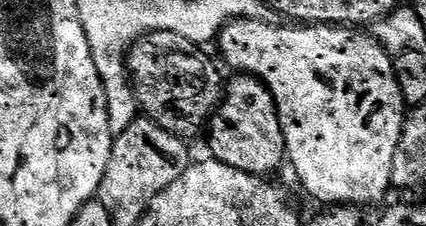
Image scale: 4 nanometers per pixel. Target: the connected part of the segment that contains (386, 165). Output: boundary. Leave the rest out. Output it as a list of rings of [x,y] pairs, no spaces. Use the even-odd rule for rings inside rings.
[[[237,18],[236,21],[227,23],[221,29],[218,35],[218,43],[220,42],[220,54],[224,57],[224,62],[228,66],[233,66],[236,72],[241,75],[252,75],[260,79],[268,86],[269,92],[273,94],[276,102],[277,114],[280,117],[281,132],[285,134],[285,148],[287,150],[287,161],[292,161],[292,166],[296,169],[296,178],[304,185],[304,190],[312,198],[317,198],[320,202],[328,202],[324,204],[341,204],[355,203],[357,206],[367,207],[367,202],[380,202],[384,198],[384,193],[390,190],[392,186],[392,165],[394,164],[394,148],[393,146],[378,146],[378,130],[372,130],[372,126],[368,124],[368,88],[360,88],[358,92],[358,82],[360,84],[368,84],[368,63],[385,63],[390,55],[373,37],[371,33],[361,32],[356,28],[345,28],[342,26],[334,26],[331,24],[277,24],[259,22],[258,20]],[[348,80],[352,80],[352,100],[348,100]],[[370,142],[374,148],[376,156],[368,156],[370,150]]]

